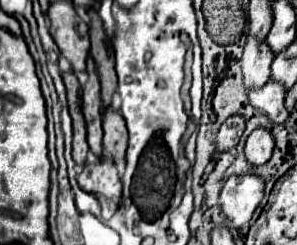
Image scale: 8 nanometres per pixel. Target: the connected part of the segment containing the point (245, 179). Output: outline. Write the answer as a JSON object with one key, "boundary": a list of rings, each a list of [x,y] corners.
{"boundary":[[[231,175],[221,191],[221,205],[227,219],[235,227],[251,221],[257,205],[263,199],[265,181],[259,175]]]}

